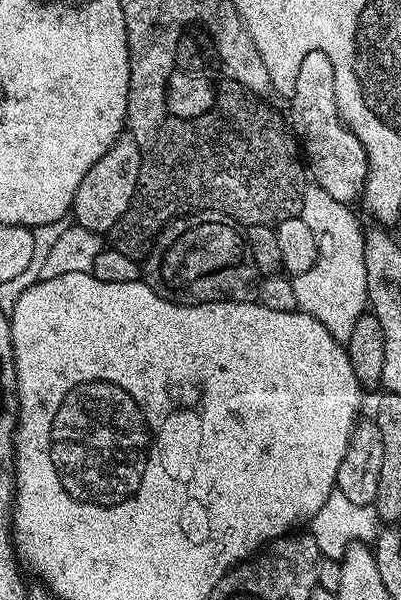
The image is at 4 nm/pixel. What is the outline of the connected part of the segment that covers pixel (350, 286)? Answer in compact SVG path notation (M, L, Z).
M316 183L310 184L305 191L303 207L301 208L301 218L307 227L311 227L311 232L315 234L315 243L317 244L317 265L311 267L303 275L292 278L295 287L295 299L297 300L297 309L302 313L309 313L337 341L348 343L351 339L351 330L355 328L355 323L366 312L369 305L369 296L367 295L367 283L365 282L365 234L361 225L357 222L357 217L352 213L352 208L347 207L346 202L331 199L327 191L320 189Z

